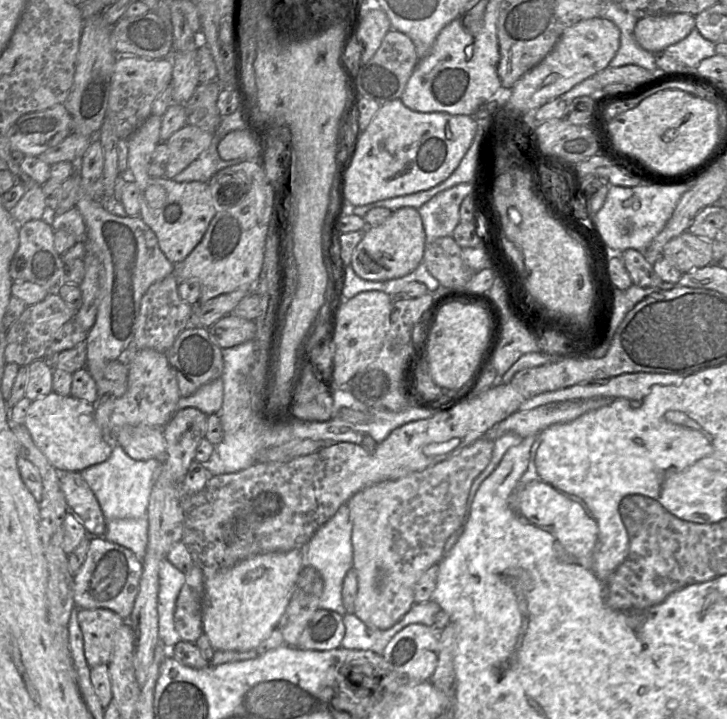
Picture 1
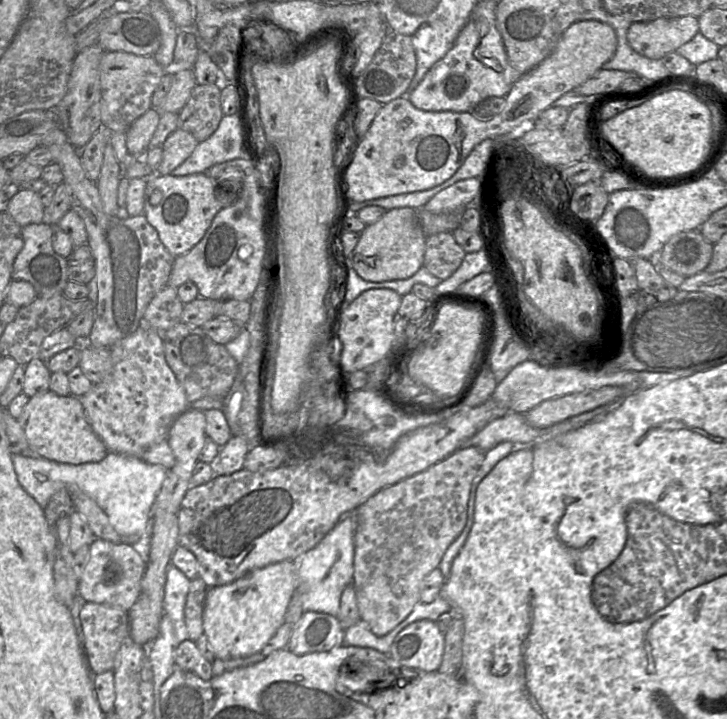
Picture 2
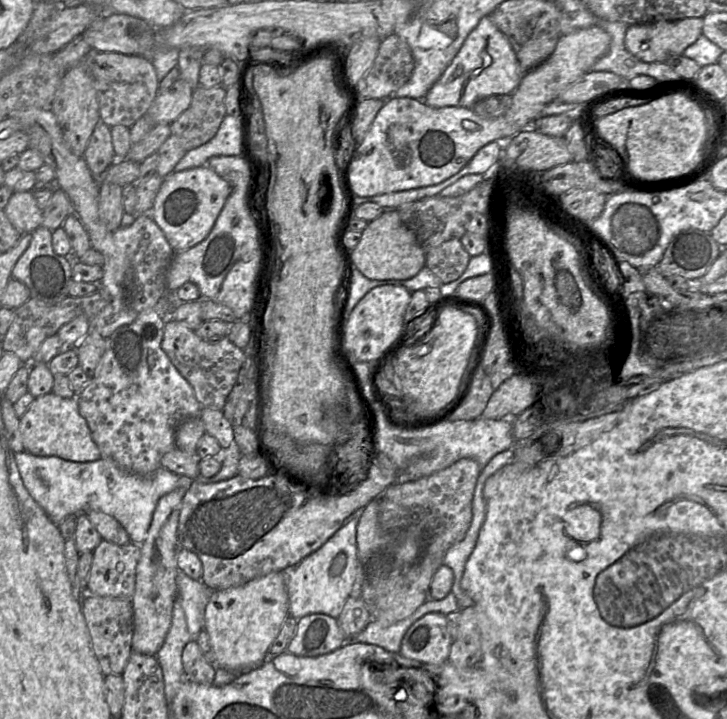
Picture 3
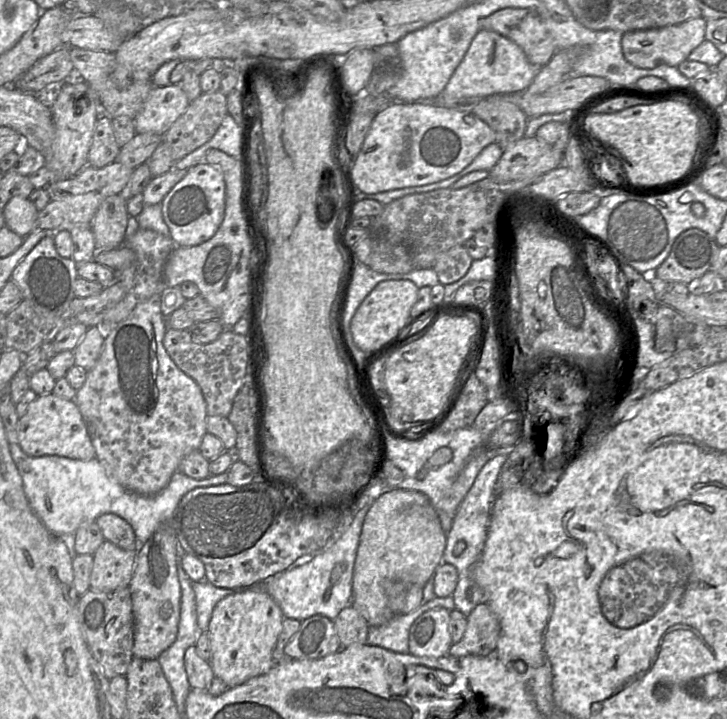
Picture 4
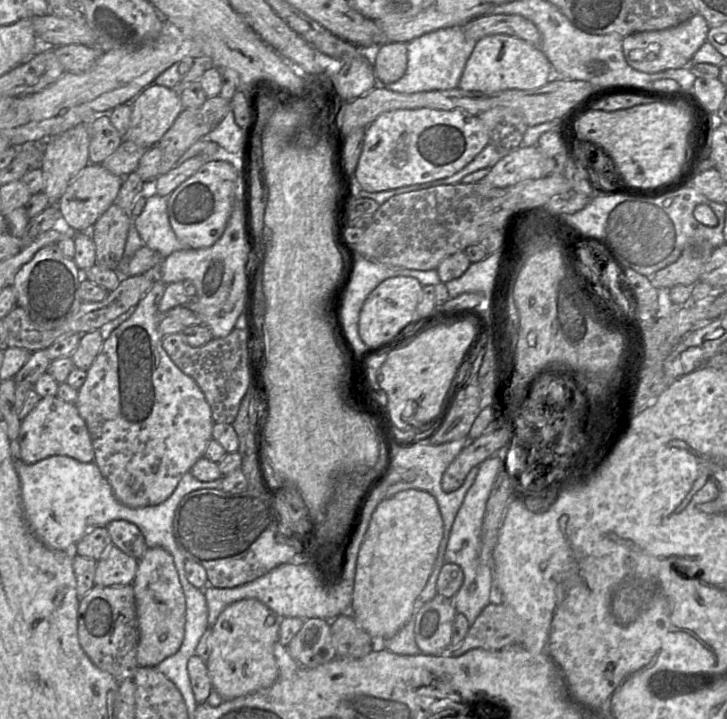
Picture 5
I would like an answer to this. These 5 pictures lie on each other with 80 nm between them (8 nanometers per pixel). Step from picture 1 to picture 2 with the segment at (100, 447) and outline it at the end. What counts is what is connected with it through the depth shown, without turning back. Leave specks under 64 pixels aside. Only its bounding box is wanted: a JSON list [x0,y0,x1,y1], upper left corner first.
[17,390,109,465]

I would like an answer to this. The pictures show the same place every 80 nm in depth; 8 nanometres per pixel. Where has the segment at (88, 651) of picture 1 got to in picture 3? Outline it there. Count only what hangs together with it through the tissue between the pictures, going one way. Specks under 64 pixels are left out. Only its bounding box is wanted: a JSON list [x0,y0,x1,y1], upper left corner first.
[82,593,133,676]

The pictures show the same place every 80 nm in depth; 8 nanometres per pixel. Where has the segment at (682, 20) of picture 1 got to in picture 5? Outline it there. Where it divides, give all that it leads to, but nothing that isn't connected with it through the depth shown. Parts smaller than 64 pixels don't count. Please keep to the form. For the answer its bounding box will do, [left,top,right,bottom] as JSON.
[622,14,709,73]

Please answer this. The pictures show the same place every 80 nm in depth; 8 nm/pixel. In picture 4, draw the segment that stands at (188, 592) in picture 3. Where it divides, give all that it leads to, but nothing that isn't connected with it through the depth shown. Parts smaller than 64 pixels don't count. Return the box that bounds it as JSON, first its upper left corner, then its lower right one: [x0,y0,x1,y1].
[193,580,237,631]

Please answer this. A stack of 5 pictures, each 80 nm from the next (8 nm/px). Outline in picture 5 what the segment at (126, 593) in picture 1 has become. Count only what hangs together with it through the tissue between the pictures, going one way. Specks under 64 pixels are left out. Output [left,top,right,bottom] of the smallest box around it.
[94,545,138,586]

